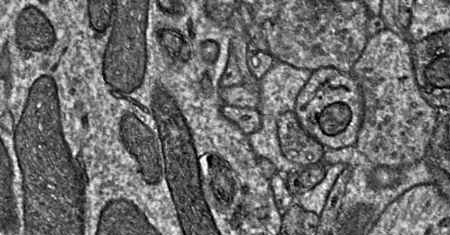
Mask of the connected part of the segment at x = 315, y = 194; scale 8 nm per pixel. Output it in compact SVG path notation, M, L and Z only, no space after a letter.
M336 163L326 167L323 180L311 189L304 189L295 195L297 203L304 211L311 211L318 216L322 213L328 194L332 189L337 177L346 168L343 163Z

